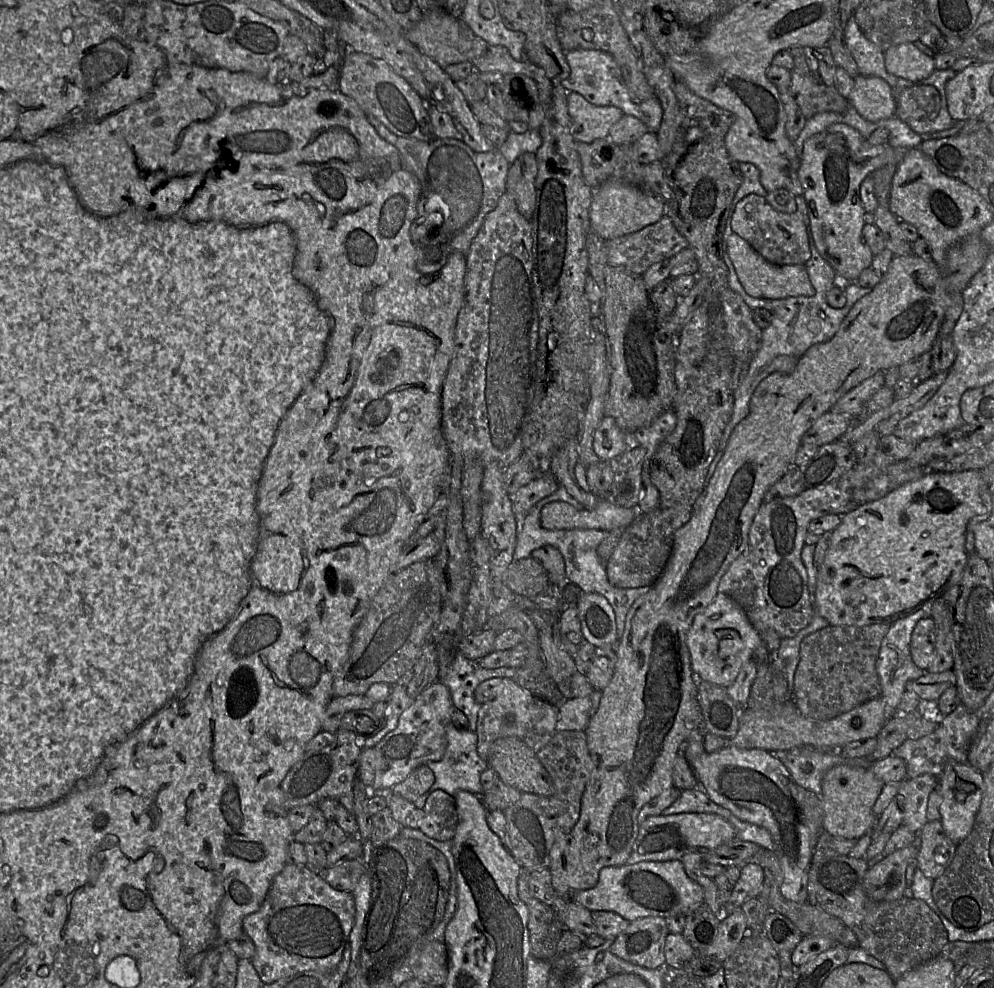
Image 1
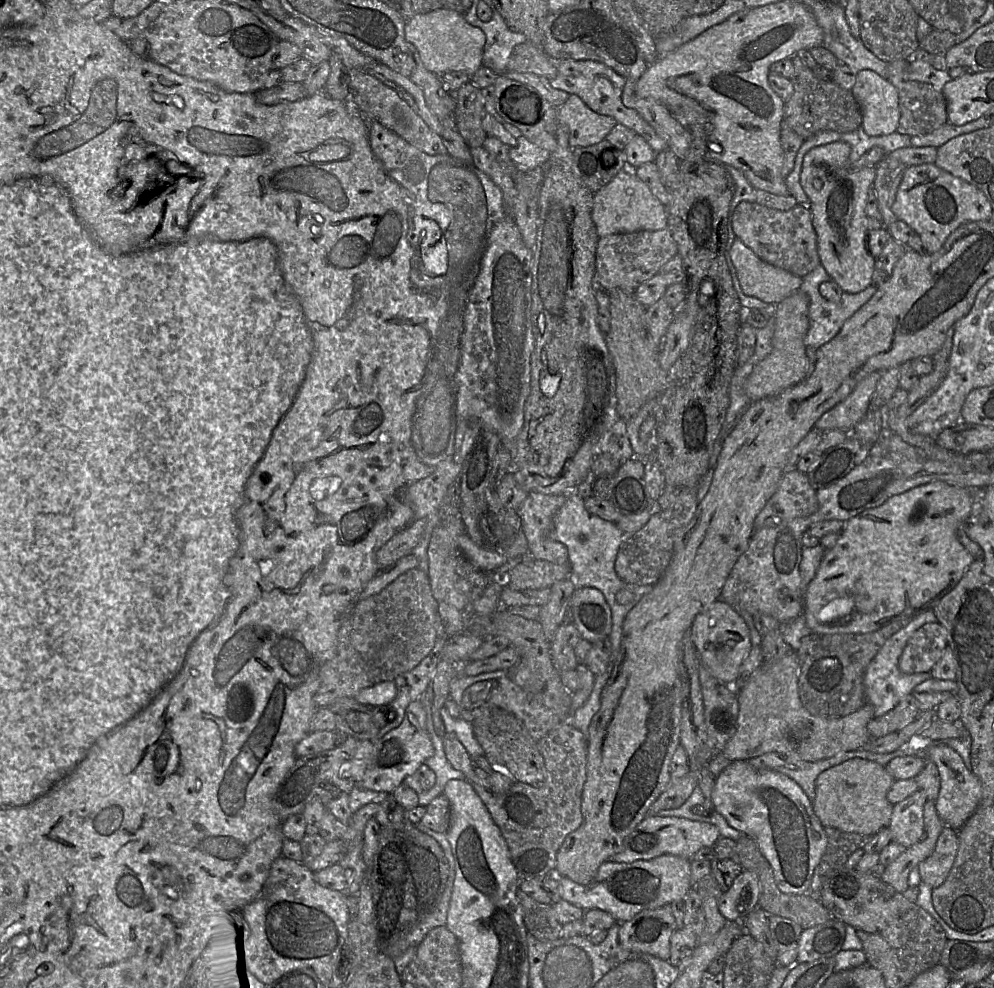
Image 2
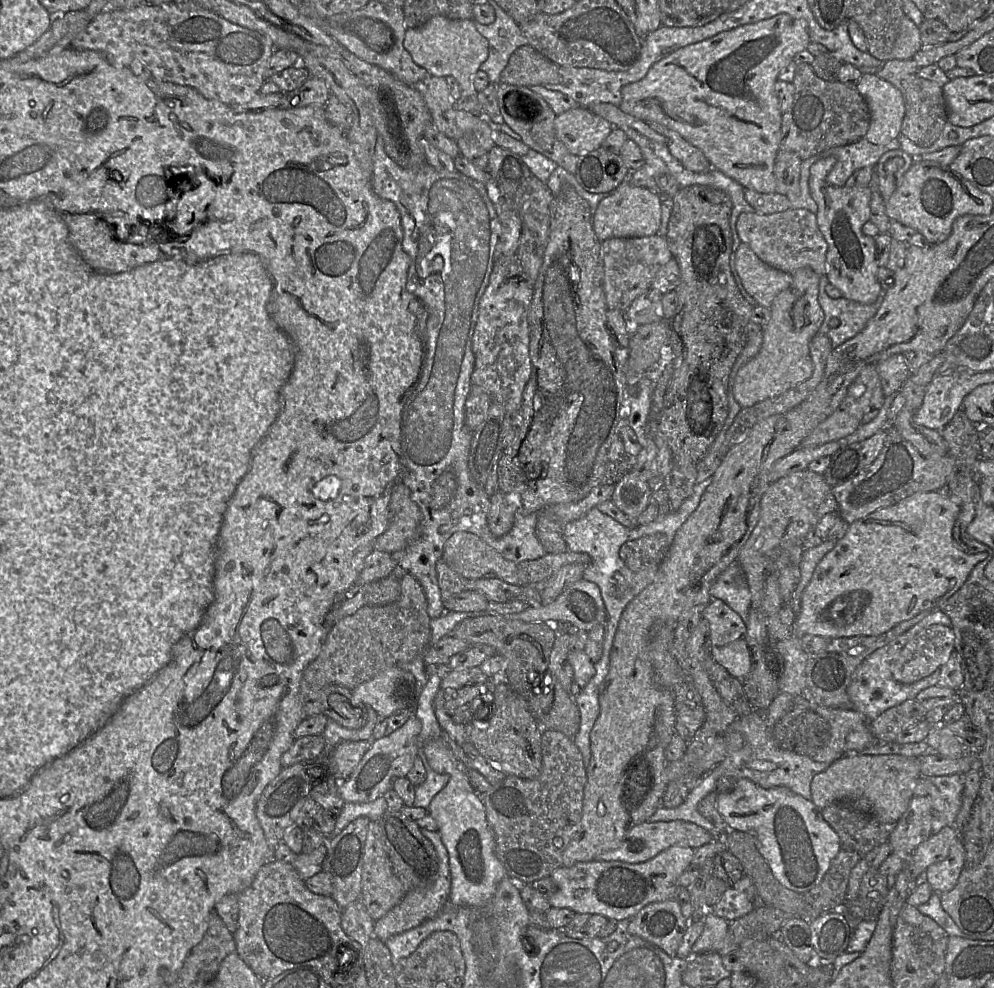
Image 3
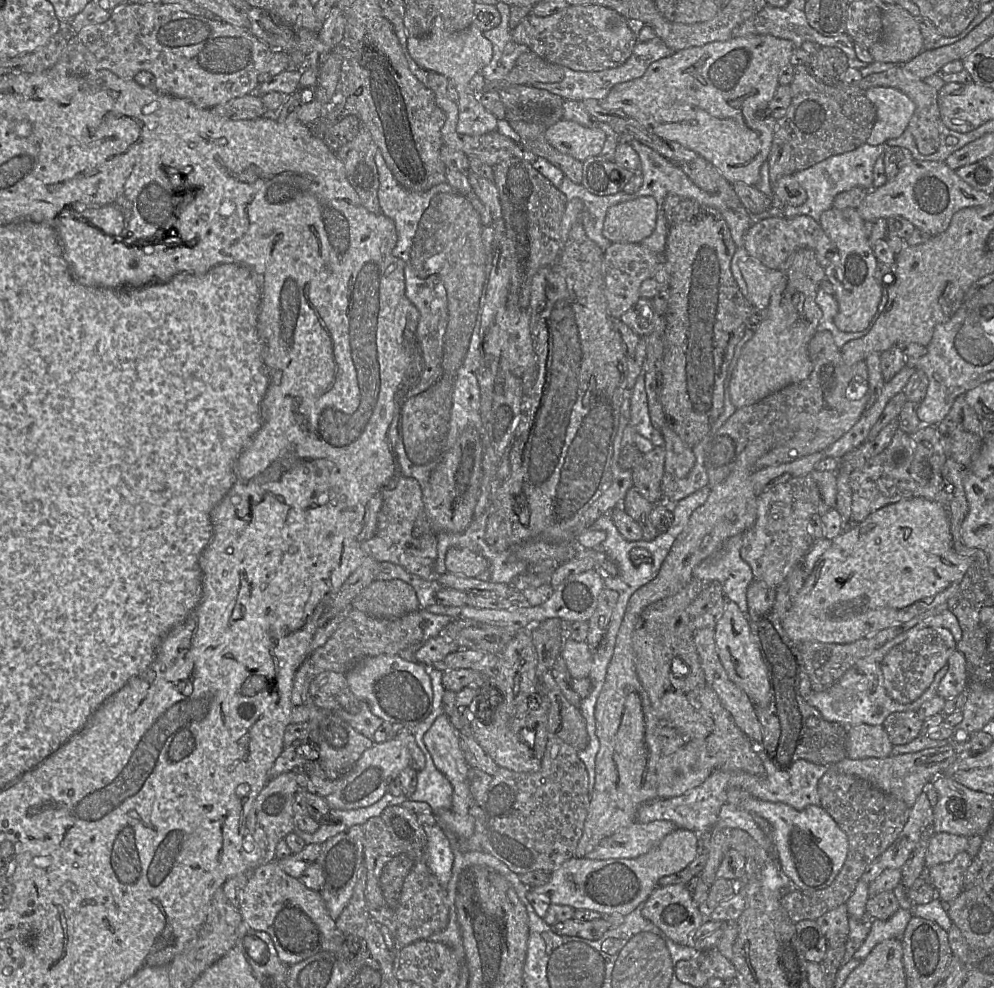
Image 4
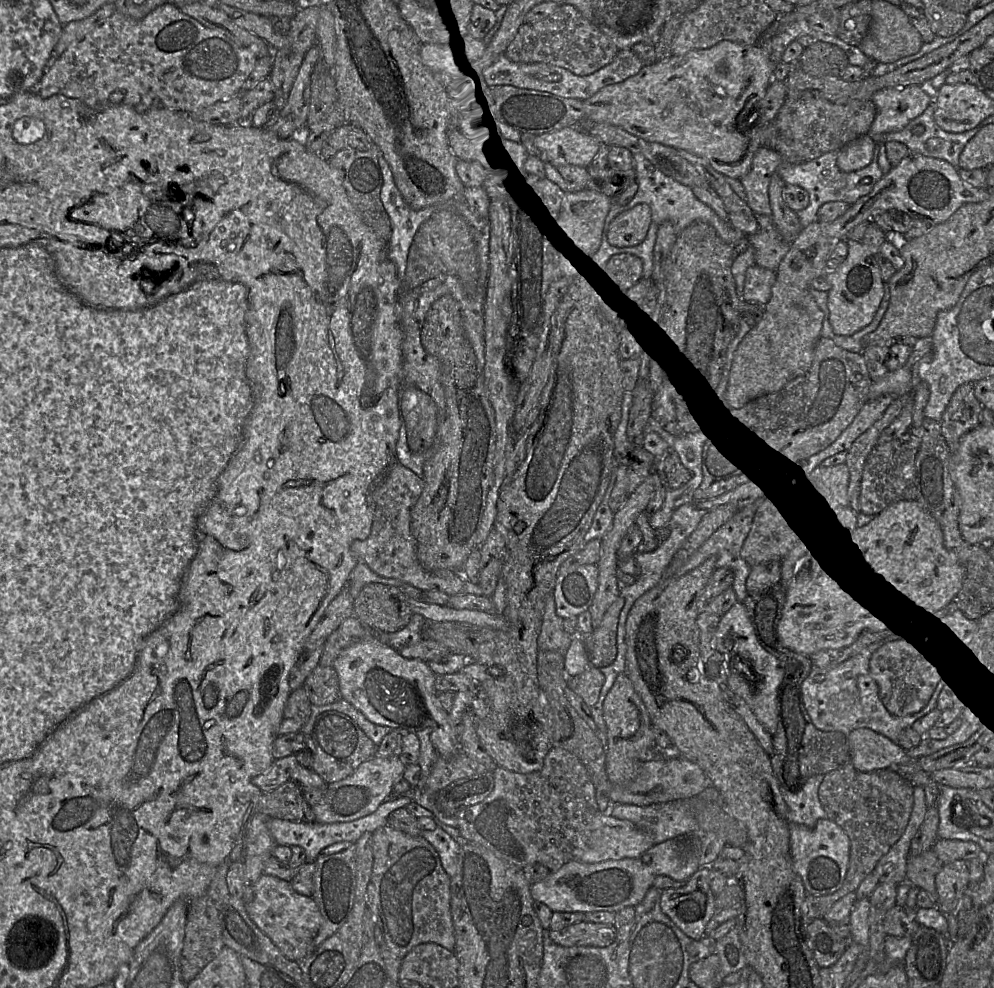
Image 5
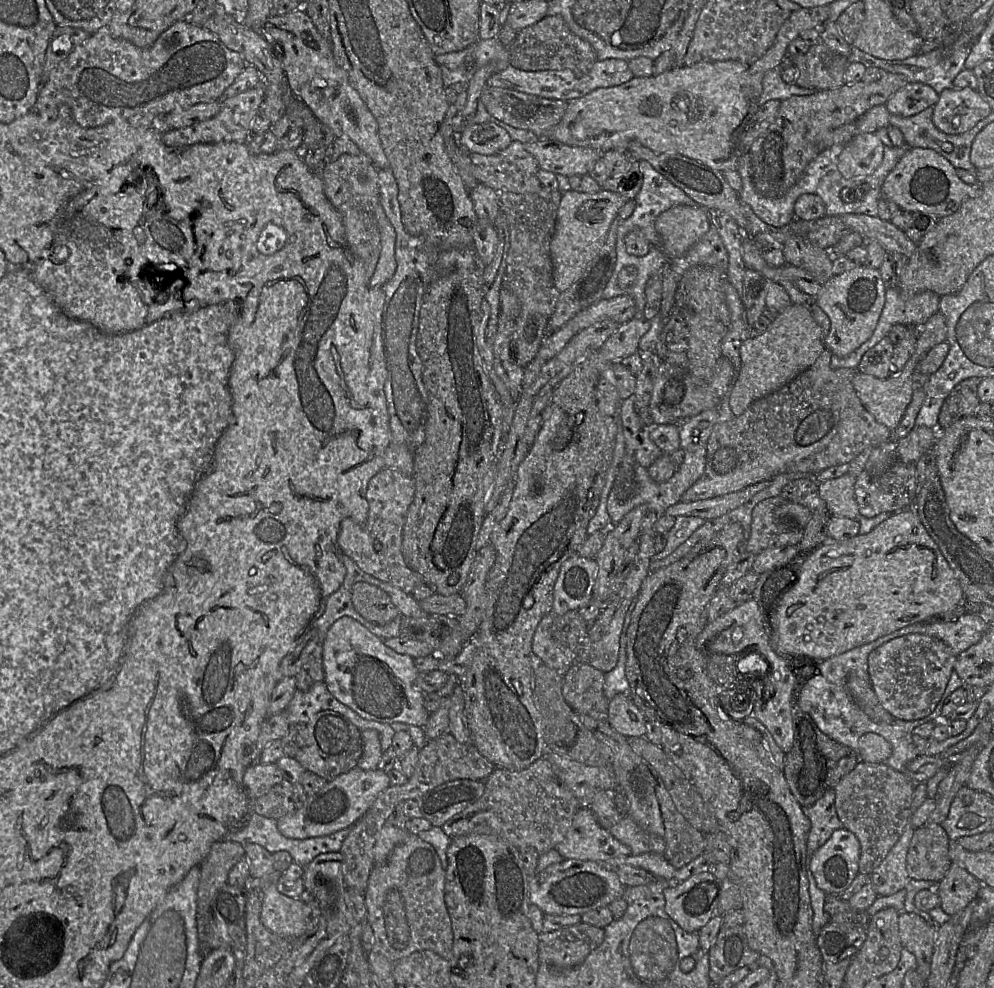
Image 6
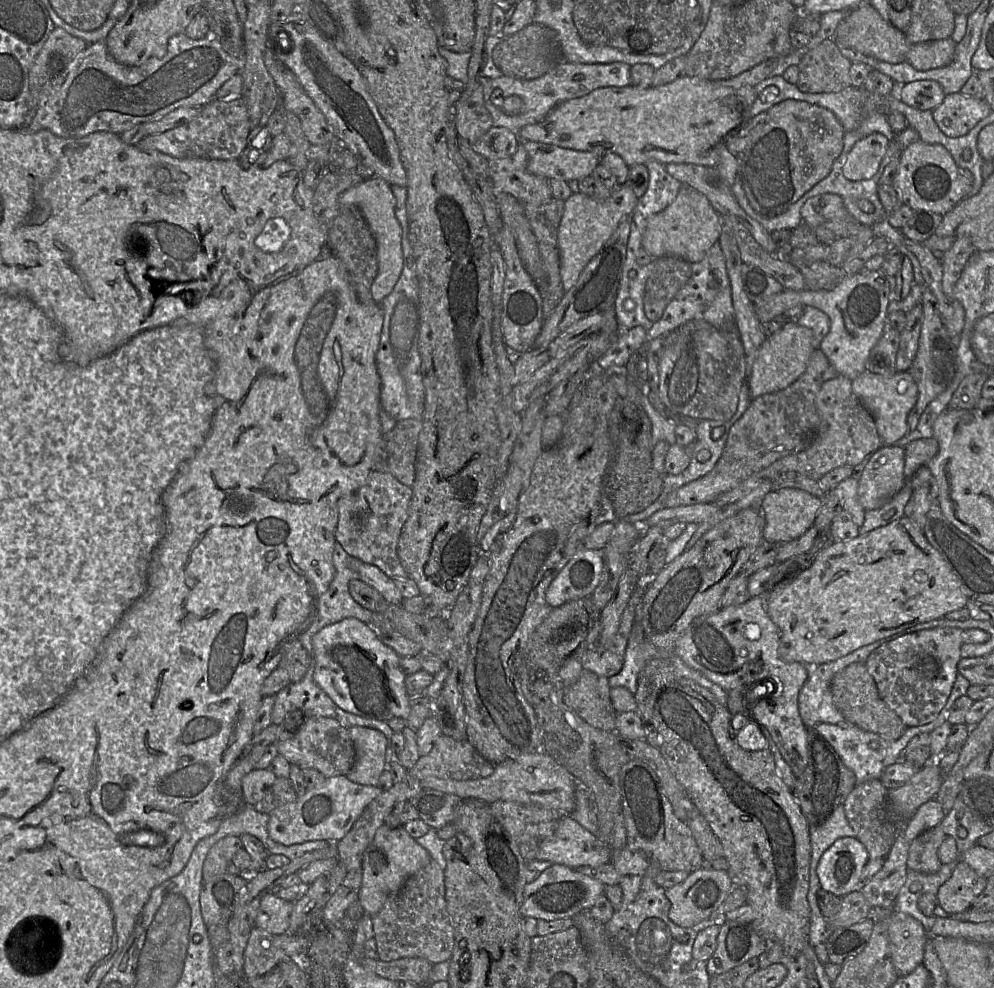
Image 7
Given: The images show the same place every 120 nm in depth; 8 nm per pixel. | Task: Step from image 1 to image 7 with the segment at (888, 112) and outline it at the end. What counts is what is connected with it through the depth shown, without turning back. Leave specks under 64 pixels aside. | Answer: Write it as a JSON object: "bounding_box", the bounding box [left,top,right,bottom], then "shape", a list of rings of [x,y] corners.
{"bounding_box":[897,80,945,111],"shape":[[[918,80],[897,85],[897,96],[908,106],[932,111],[943,102],[945,93],[942,86],[934,80]]]}

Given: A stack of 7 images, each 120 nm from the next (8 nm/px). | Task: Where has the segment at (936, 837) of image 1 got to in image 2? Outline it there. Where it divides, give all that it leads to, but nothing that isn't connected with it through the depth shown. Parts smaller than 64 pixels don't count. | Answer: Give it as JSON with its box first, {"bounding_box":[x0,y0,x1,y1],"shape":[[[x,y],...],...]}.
{"bounding_box":[918,825,959,889],"shape":[[[944,825],[933,853],[918,864],[922,882],[932,889],[947,879],[959,849],[958,831]]]}

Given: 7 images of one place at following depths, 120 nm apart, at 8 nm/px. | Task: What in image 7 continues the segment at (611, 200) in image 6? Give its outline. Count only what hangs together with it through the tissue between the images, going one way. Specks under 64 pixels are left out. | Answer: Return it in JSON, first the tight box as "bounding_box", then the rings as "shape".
{"bounding_box":[557,186,638,292],"shape":[[[618,186],[611,191],[611,195],[603,201],[592,199],[580,192],[573,193],[564,201],[564,212],[558,228],[557,241],[560,276],[565,292],[577,282],[583,269],[617,229],[621,219],[632,214],[637,206],[638,197],[630,187]]]}

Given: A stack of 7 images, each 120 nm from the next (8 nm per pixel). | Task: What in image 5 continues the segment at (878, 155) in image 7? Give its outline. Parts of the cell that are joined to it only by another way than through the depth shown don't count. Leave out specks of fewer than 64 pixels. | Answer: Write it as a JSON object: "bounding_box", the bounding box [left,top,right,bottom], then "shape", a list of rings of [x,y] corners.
{"bounding_box":[837,134,876,172],"shape":[[[869,134],[863,135],[839,150],[837,165],[843,172],[854,172],[868,166],[873,159],[876,142]]]}

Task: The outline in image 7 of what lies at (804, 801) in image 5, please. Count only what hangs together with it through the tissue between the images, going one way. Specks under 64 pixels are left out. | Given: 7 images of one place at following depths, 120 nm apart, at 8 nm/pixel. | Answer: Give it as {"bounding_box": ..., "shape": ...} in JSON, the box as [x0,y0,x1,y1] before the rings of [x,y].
{"bounding_box":[810,805,855,869],"shape":[[[843,805],[838,806],[831,815],[818,825],[810,825],[811,858],[810,866],[816,869],[822,854],[839,838],[855,837],[855,831],[850,826]]]}

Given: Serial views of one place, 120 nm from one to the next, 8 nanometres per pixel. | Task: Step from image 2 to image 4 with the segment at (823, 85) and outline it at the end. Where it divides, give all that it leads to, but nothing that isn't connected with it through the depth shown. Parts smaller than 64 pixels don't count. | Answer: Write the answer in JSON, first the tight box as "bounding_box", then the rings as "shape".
{"bounding_box":[768,64,876,188],"shape":[[[803,64],[794,66],[794,76],[790,87],[791,103],[785,116],[777,121],[768,158],[772,188],[785,175],[794,175],[830,156],[858,148],[867,141],[876,121],[876,108],[864,94],[850,94],[837,86],[820,82],[808,73]]]}

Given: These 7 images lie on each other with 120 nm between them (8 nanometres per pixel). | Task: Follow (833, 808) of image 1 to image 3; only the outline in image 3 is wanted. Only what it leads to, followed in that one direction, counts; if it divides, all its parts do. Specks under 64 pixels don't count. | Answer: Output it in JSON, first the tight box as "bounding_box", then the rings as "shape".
{"bounding_box":[811,755,921,824],"shape":[[[848,755],[832,763],[811,781],[811,801],[822,810],[834,802],[843,802],[863,813],[873,814],[880,822],[895,824],[914,796],[916,780],[921,776],[918,757],[903,755]]]}

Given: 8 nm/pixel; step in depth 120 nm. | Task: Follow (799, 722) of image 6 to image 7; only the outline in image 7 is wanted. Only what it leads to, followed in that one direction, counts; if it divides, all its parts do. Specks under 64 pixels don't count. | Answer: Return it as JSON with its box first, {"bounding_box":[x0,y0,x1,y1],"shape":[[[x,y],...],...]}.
{"bounding_box":[792,731,855,827],"shape":[[[810,731],[807,764],[803,772],[796,778],[792,788],[792,793],[809,827],[824,822],[838,806],[843,805],[855,786],[854,772],[845,766],[829,742]]]}

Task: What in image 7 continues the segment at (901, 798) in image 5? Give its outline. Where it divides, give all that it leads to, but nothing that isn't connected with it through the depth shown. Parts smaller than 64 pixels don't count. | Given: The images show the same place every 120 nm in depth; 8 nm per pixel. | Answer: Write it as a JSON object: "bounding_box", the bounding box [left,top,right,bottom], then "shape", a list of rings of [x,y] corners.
{"bounding_box":[843,779,905,859],"shape":[[[872,779],[856,784],[843,803],[846,818],[855,831],[855,837],[865,846],[870,859],[885,858],[899,834],[899,825],[905,825],[905,819],[890,810],[889,790],[880,779]]]}

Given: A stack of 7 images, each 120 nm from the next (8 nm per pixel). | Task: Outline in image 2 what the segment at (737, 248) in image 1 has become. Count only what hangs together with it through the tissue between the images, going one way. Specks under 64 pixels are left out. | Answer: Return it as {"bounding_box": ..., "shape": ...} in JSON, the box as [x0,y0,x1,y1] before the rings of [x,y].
{"bounding_box":[730,238,802,305],"shape":[[[738,238],[731,247],[730,256],[747,296],[776,305],[802,286],[802,277],[763,261]]]}

